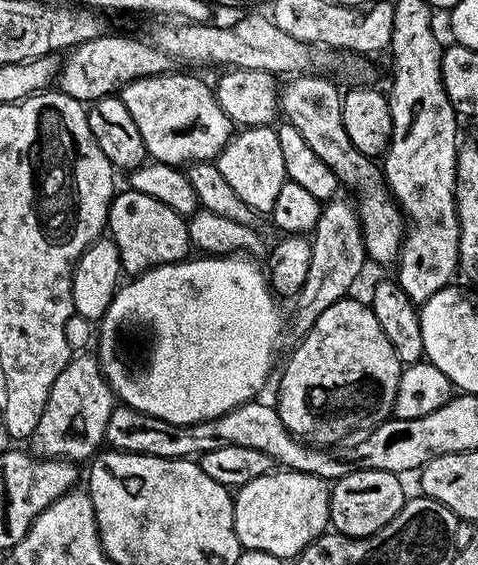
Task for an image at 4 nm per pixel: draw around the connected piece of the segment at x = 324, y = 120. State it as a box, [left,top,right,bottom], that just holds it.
[280,75,406,265]

